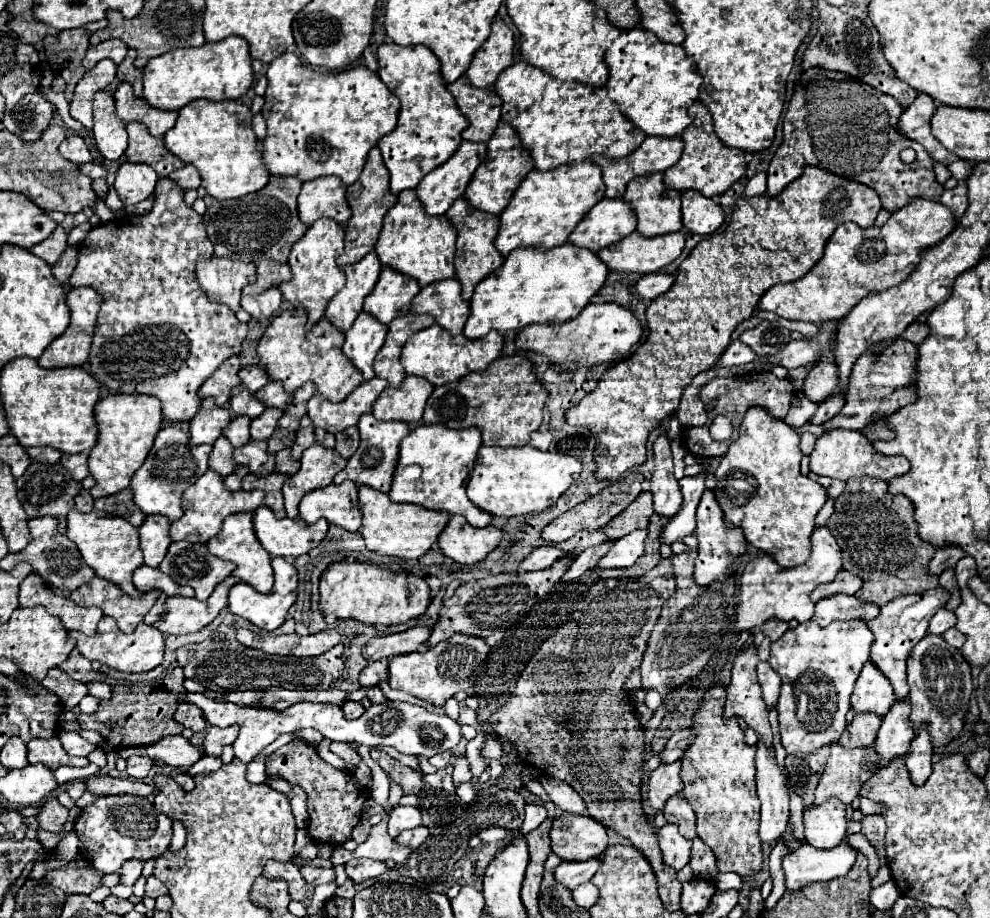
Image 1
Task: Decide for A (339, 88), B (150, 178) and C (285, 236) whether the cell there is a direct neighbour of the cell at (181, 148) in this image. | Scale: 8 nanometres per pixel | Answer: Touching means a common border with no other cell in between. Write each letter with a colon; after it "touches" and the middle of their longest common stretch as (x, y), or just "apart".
A: touches (263, 161)
B: apart
C: touches (247, 193)

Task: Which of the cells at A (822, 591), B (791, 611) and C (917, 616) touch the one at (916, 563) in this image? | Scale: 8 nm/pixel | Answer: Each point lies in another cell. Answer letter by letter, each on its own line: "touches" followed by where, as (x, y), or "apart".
A: touches (857, 576)
B: touches (836, 543)
C: touches (908, 594)

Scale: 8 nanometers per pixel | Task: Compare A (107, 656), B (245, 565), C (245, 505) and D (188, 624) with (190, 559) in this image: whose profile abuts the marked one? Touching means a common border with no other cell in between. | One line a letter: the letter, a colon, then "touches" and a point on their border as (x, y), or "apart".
A: apart
B: touches (221, 558)
C: touches (189, 541)
D: touches (213, 591)

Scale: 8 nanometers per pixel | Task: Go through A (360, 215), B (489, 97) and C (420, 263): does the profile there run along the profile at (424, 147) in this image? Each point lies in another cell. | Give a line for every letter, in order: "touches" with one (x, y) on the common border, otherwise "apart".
A: touches (388, 171)
B: touches (460, 111)
C: touches (406, 189)

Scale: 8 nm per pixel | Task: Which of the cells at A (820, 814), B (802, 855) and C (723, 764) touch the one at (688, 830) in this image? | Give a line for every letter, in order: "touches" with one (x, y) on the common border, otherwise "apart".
A: apart
B: apart
C: touches (694, 812)

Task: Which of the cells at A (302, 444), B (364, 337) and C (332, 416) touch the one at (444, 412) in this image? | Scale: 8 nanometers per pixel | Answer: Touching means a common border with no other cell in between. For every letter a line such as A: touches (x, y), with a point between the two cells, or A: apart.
A: apart
B: apart
C: apart

